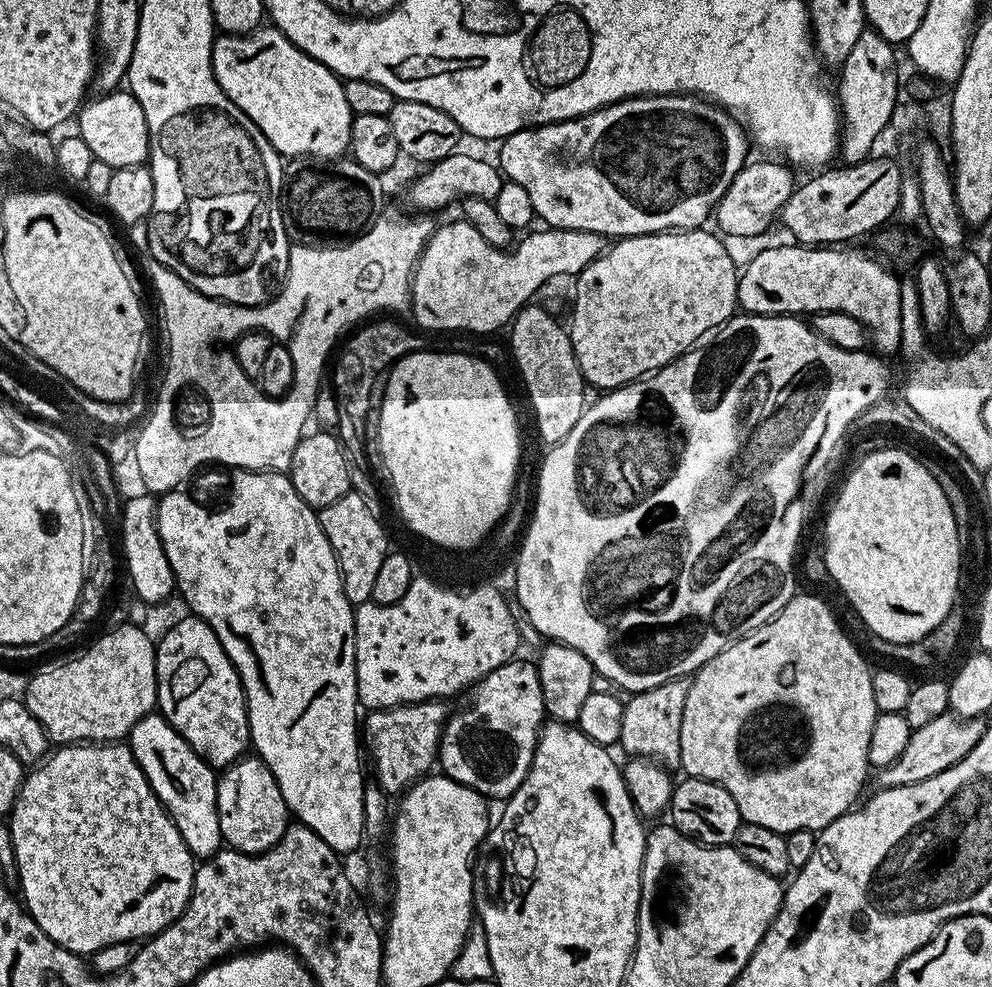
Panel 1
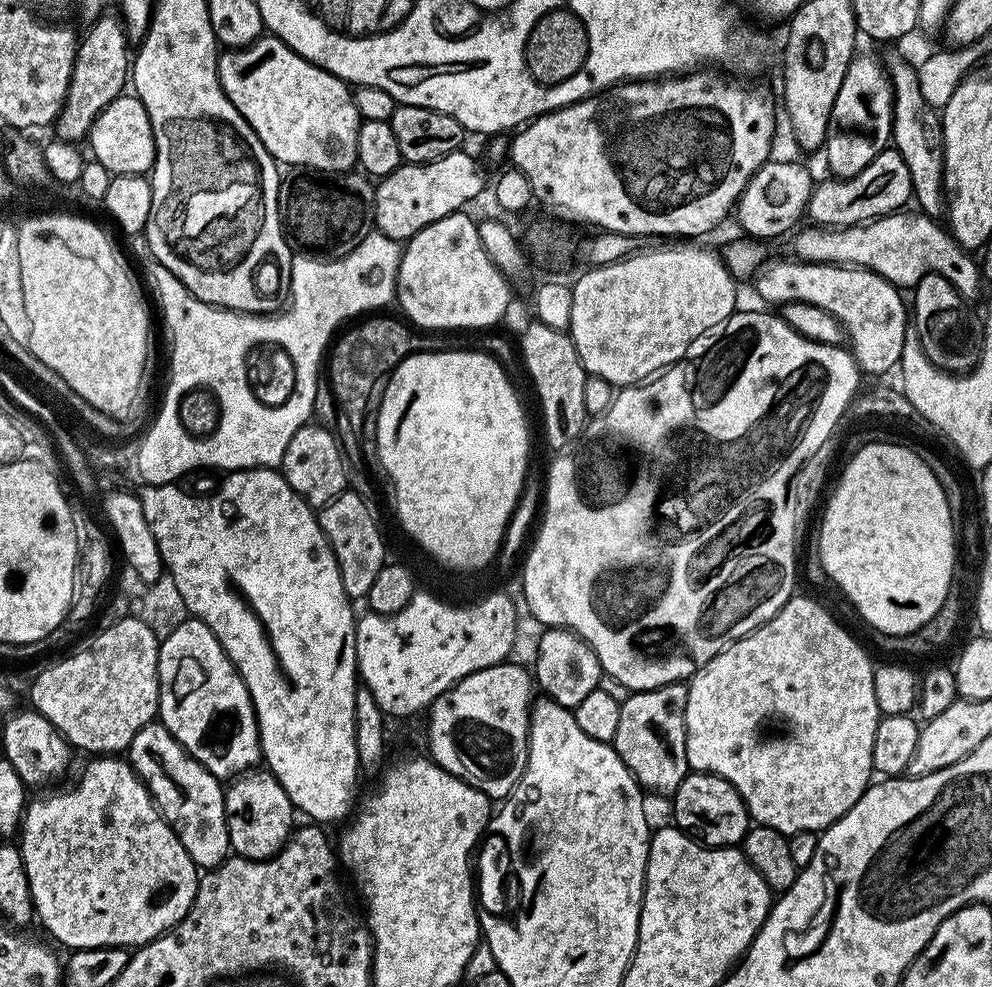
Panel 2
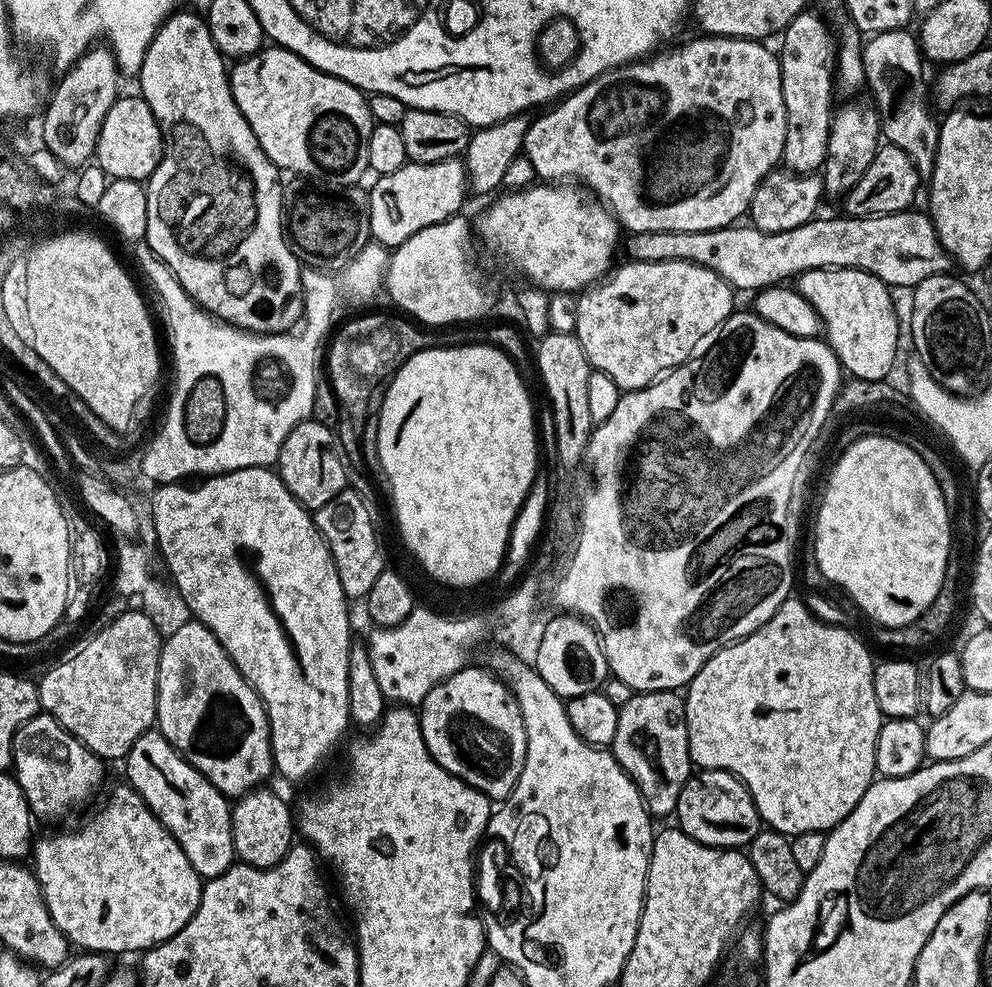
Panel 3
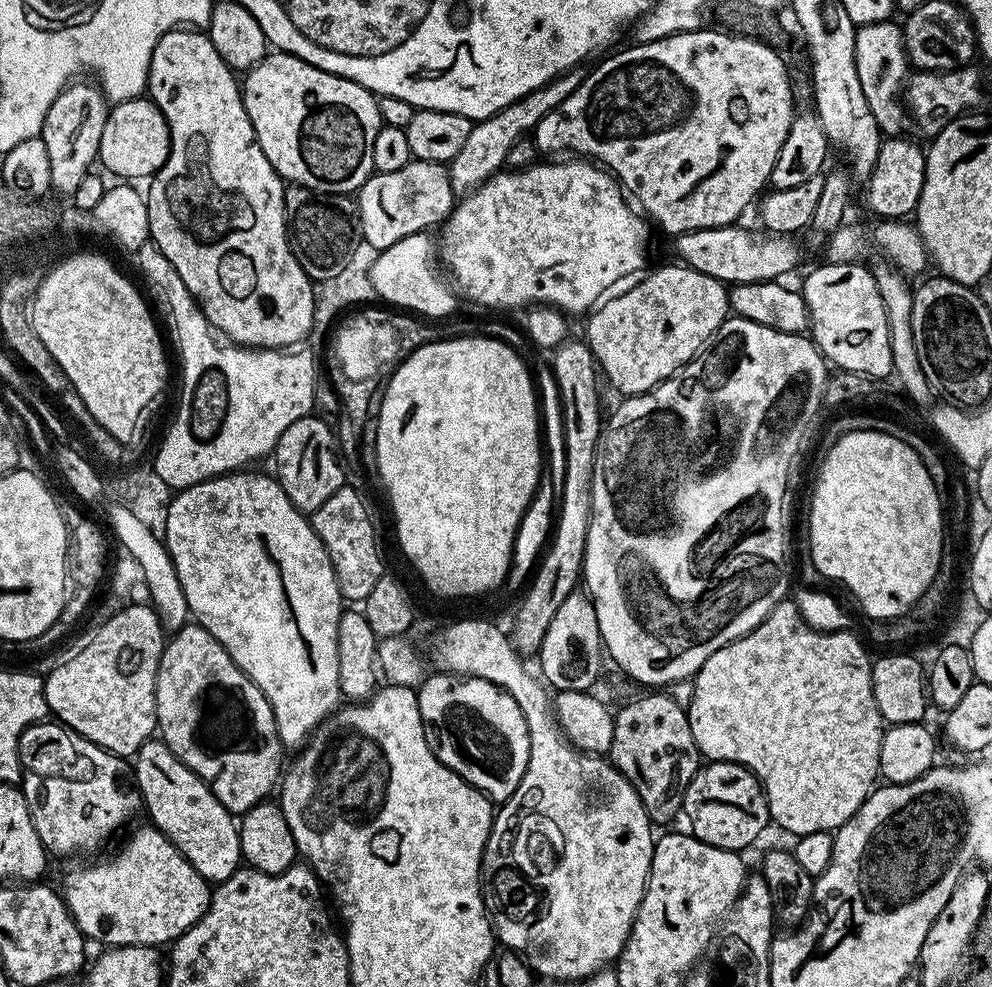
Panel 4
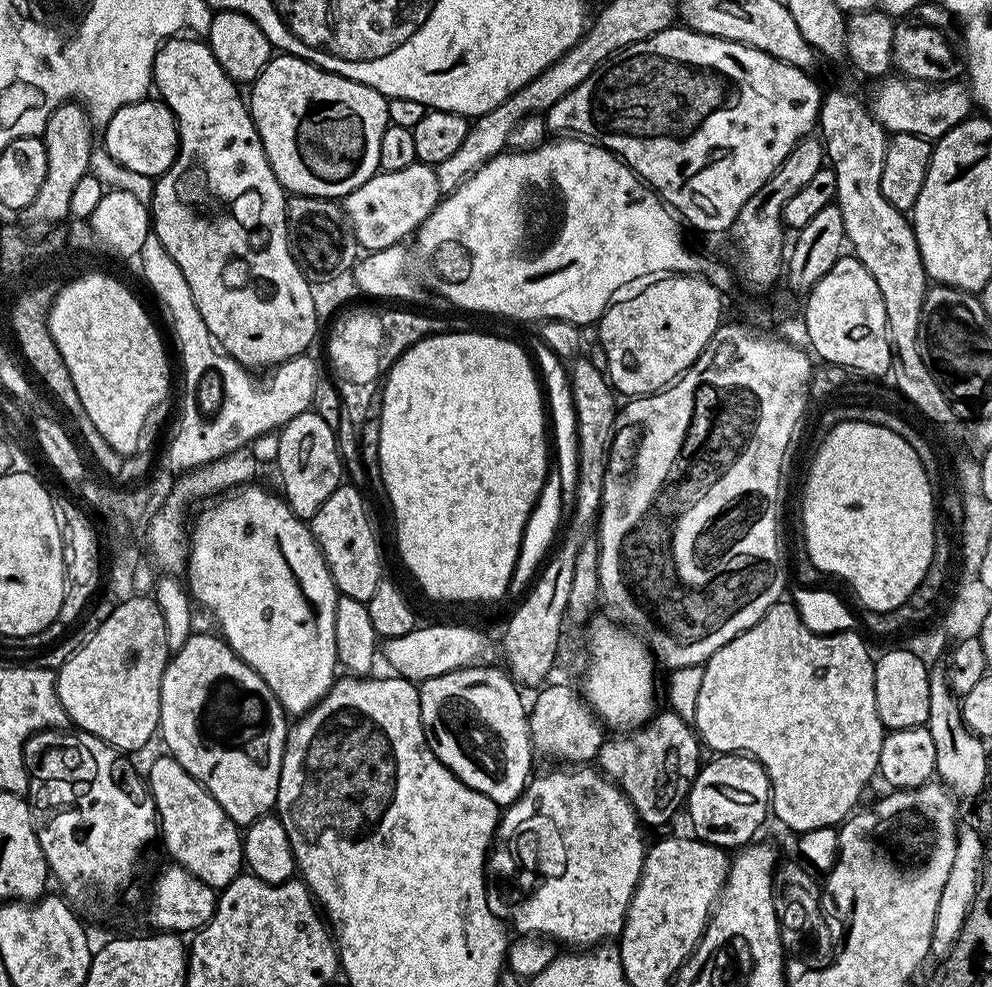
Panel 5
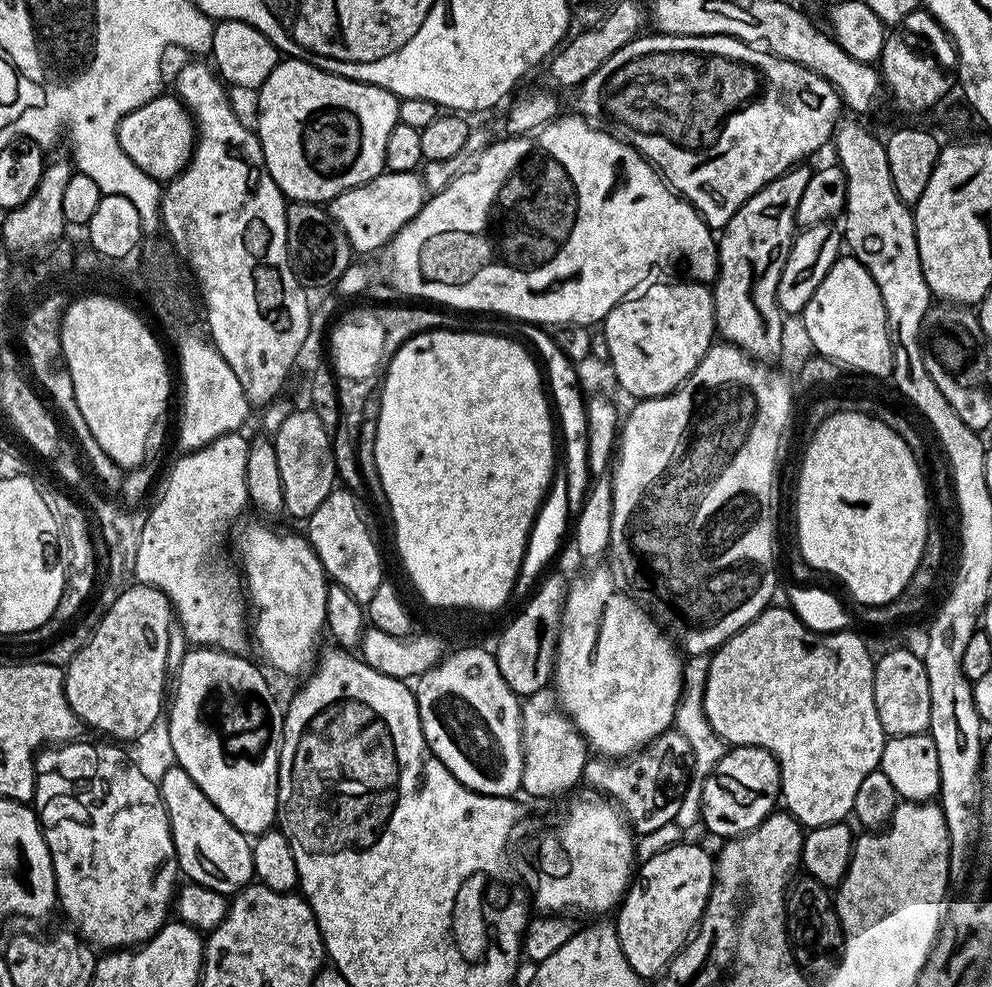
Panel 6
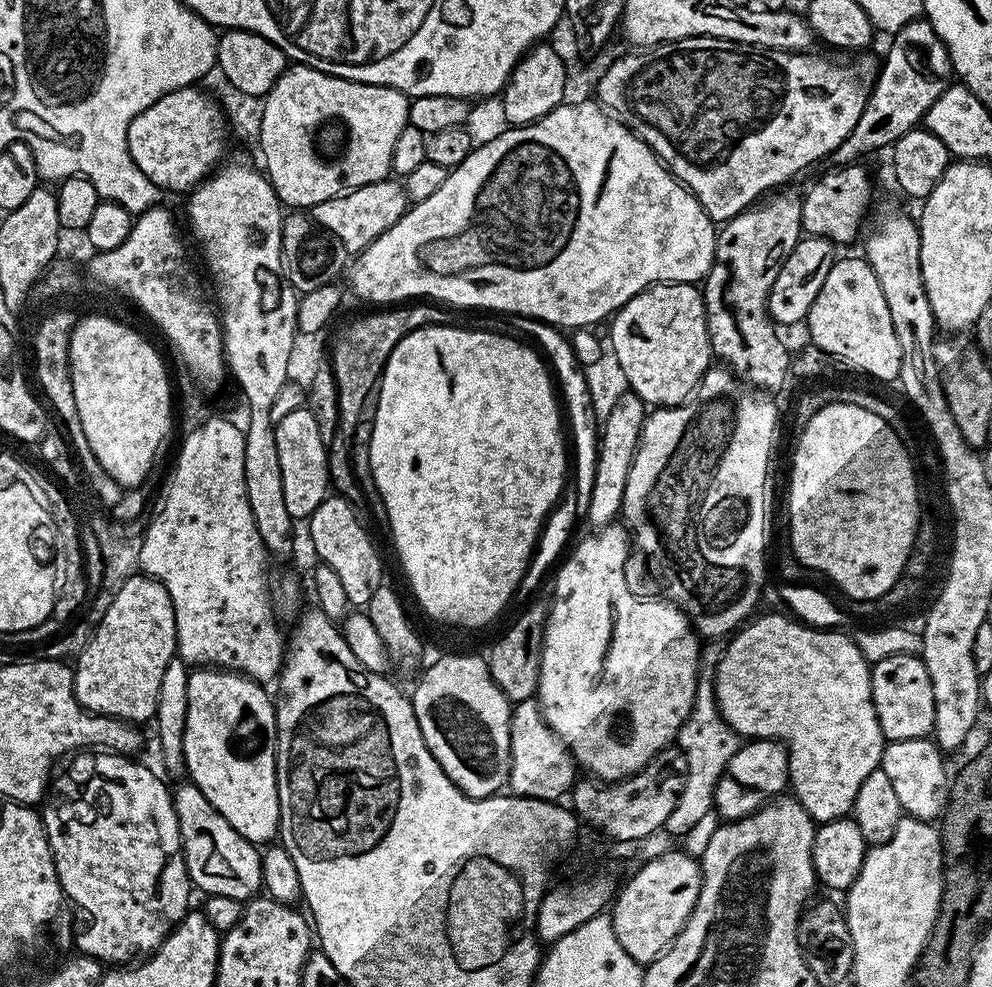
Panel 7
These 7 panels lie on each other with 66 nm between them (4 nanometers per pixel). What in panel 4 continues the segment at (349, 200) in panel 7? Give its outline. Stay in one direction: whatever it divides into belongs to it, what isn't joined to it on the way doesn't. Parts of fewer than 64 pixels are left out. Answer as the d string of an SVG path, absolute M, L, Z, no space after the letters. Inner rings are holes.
M412 160L402 170L394 170L394 174L376 172L369 176L358 189L355 202L360 209L362 240L379 250L415 232L428 232L435 224L443 225L454 207L447 167L425 160Z

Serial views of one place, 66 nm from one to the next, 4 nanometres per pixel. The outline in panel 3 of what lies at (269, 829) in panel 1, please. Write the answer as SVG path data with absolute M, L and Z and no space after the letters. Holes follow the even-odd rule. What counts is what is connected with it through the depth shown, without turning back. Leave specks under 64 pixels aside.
M261 786L239 797L231 805L232 837L236 847L237 857L245 864L253 864L256 868L269 868L282 862L284 855L292 849L294 843L294 812L288 809L288 804L276 792L271 792L268 786Z

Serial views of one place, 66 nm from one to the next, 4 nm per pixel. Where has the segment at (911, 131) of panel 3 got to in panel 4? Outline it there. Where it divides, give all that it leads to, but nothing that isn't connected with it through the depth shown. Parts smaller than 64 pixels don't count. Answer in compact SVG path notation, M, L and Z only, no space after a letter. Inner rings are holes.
M892 20L859 25L854 54L858 82L862 82L862 94L866 94L866 102L870 102L870 114L874 114L874 122L878 122L881 133L889 137L901 135L905 131L903 128L910 124L907 107L901 99L910 75L910 61L904 50L903 27Z

